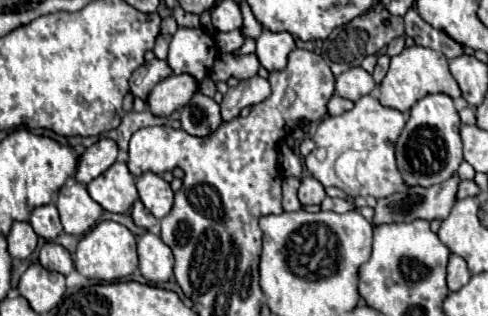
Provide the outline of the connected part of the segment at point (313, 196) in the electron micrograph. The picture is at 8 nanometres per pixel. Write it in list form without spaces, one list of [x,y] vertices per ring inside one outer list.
[[[314,177],[302,179],[302,185],[298,189],[298,199],[304,207],[306,205],[320,205],[324,201],[324,197],[326,197],[326,191],[320,181],[316,181]]]

